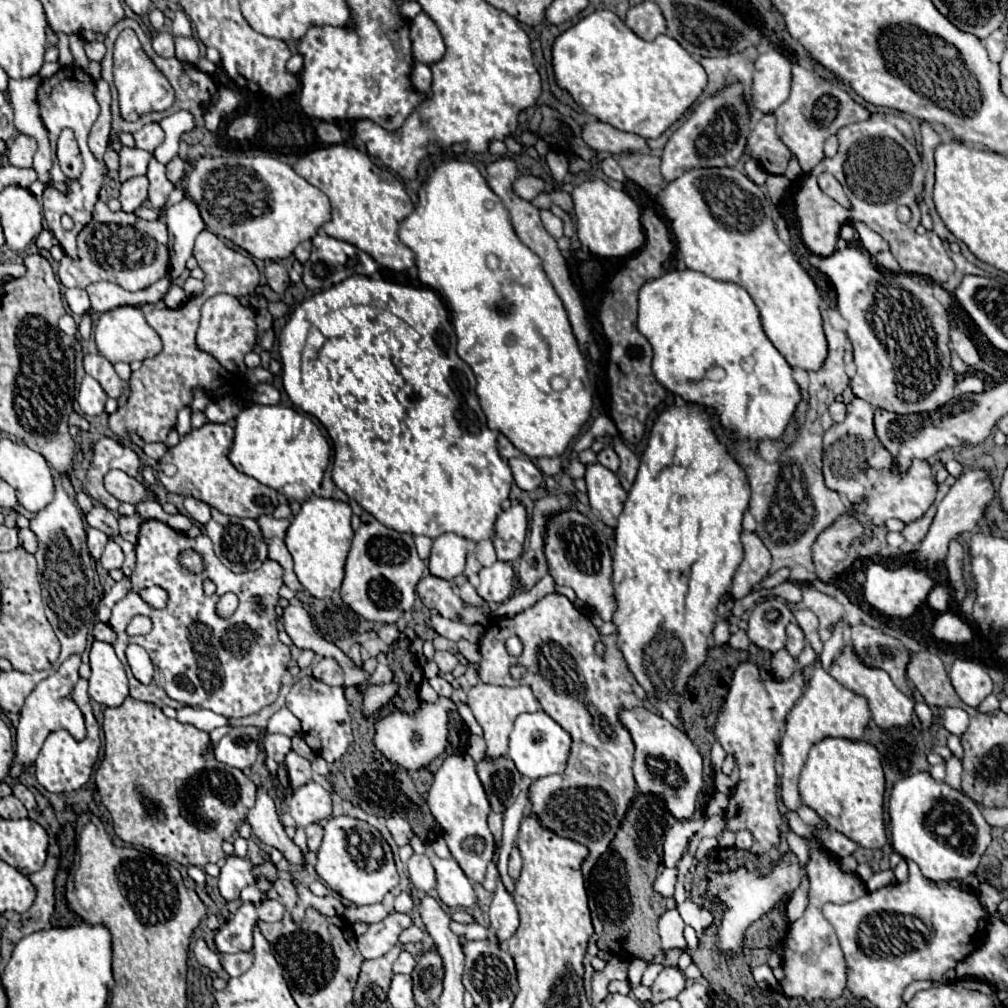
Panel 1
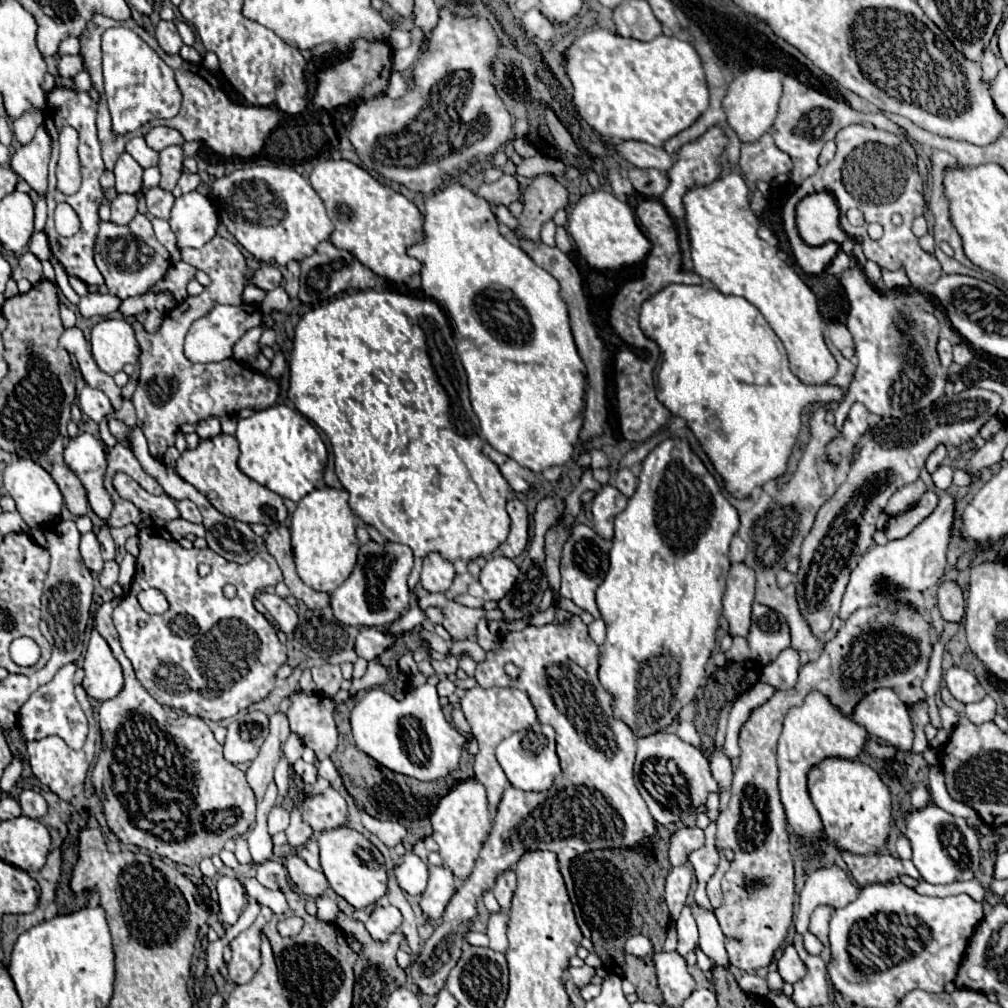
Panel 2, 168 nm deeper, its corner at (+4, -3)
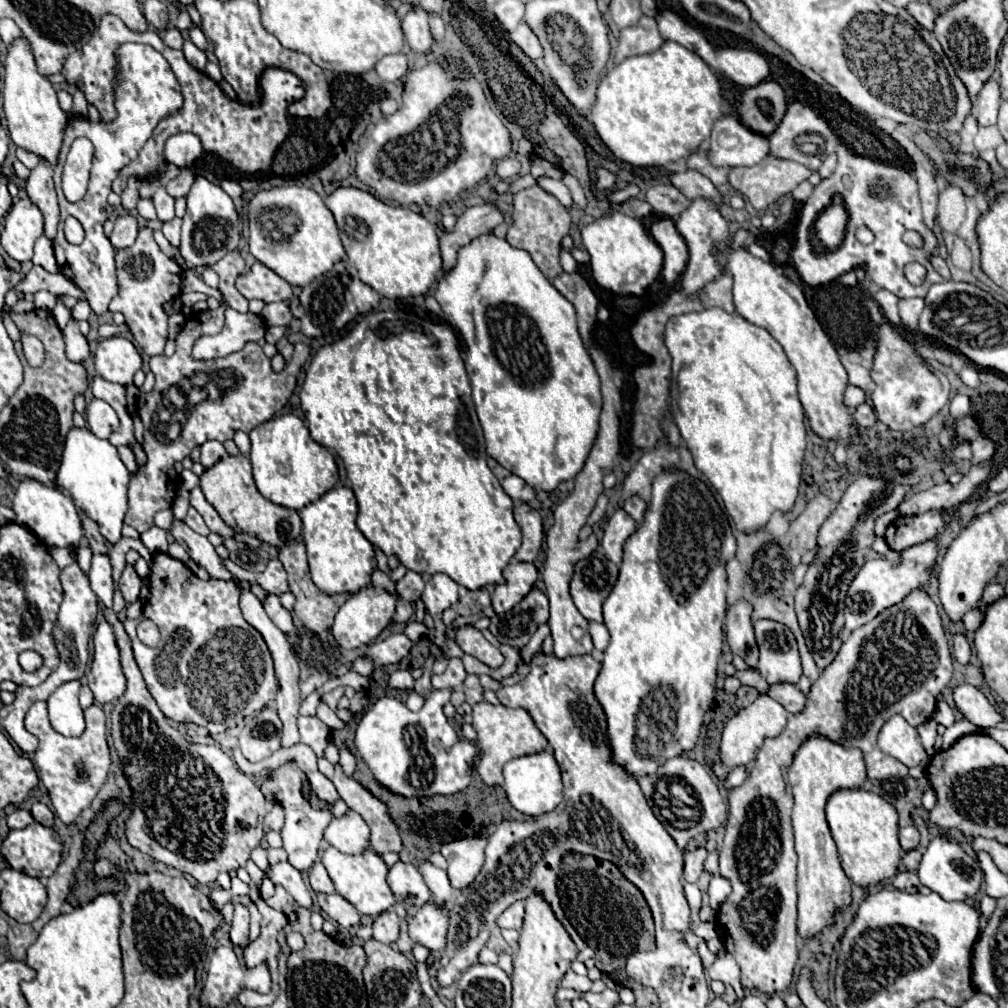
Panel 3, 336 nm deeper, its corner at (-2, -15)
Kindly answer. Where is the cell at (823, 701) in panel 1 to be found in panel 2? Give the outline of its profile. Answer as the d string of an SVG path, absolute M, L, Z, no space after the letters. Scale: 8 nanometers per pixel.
M818 690L810 692L802 706L790 708L786 712L784 730L778 740L778 770L780 770L778 788L780 788L780 798L782 798L782 804L786 810L788 824L796 834L812 840L812 838L818 838L818 834L822 830L820 816L818 816L818 812L808 796L808 788L806 788L808 770L814 764L818 764L820 760L824 760L826 756L854 760L860 754L860 750L864 748L864 742L866 742L866 728L860 726L858 722L854 722L852 718L848 718L846 714L842 714L830 702L830 698Z

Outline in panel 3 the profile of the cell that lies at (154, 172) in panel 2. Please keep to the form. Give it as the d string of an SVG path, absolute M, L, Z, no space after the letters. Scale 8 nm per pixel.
M140 200L136 210L138 210L138 214L140 214L142 218L146 218L146 220L154 220L154 218L156 218L156 210L154 210L152 200Z

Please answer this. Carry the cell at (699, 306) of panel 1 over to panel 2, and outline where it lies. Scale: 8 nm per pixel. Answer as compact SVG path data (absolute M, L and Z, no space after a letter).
M668 284L642 302L640 310L642 332L660 346L662 358L654 374L654 388L658 400L676 416L682 416L704 452L710 456L714 471L720 474L725 490L742 498L768 480L784 474L788 456L800 430L802 408L810 402L840 402L844 392L840 388L822 384L806 386L788 368L788 356L772 332L764 316L746 298L726 296L714 288Z

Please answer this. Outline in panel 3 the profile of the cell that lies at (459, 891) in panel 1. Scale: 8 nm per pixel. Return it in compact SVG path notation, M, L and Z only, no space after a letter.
M432 902L424 904L408 922L410 938L438 954L446 948L446 932L448 916L446 912L440 912L440 908L432 908Z

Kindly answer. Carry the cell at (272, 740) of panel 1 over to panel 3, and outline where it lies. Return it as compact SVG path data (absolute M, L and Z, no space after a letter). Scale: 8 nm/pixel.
M270 806L264 818L264 830L280 830L284 824L284 810L280 806Z

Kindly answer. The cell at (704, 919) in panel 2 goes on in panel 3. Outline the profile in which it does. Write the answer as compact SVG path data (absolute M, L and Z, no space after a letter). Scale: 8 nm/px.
M726 954L722 958L716 958L712 968L708 970L708 976L710 976L710 980L720 980L724 984L730 984L738 994L742 990L742 986L740 986L740 968L738 968L736 960L732 960L730 954Z

